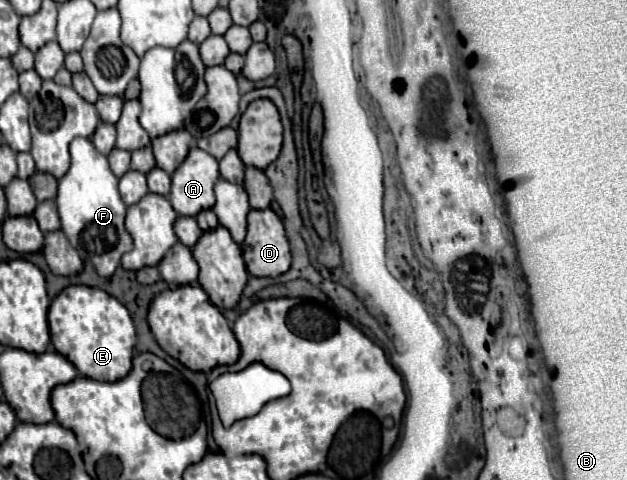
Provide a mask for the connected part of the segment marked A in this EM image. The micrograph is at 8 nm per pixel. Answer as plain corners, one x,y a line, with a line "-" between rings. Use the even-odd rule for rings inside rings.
192,146
186,160
182,162
182,166
172,176
172,192
170,192
172,208
180,216
198,216
198,212
212,208
214,206
214,184
218,180
220,180
218,160
214,156
210,156
206,150

